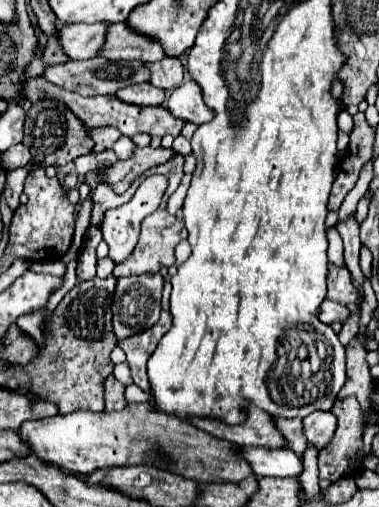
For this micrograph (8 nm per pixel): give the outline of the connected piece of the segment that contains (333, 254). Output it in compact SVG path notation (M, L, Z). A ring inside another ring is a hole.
M335 226L327 230L327 239L328 239L328 261L335 264L338 267L345 265L344 261L344 249L343 241L335 228Z

